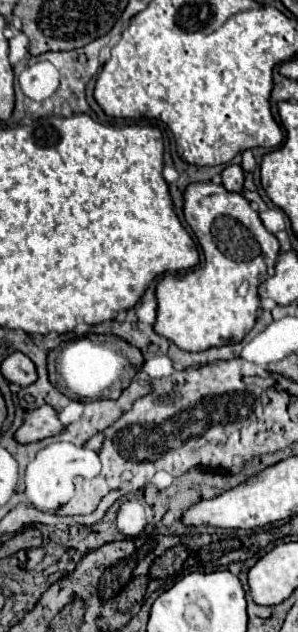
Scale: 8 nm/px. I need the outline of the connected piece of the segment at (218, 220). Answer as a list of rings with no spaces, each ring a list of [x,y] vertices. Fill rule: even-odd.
[[[190,183],[184,191],[184,217],[186,223],[196,233],[198,243],[204,249],[206,263],[200,269],[194,269],[186,275],[166,275],[156,287],[158,297],[158,317],[154,331],[184,351],[198,353],[210,347],[222,347],[240,343],[246,333],[254,327],[260,313],[260,295],[258,285],[274,275],[276,257],[280,251],[278,239],[266,231],[258,213],[240,193],[230,193],[222,185],[214,183]]]

